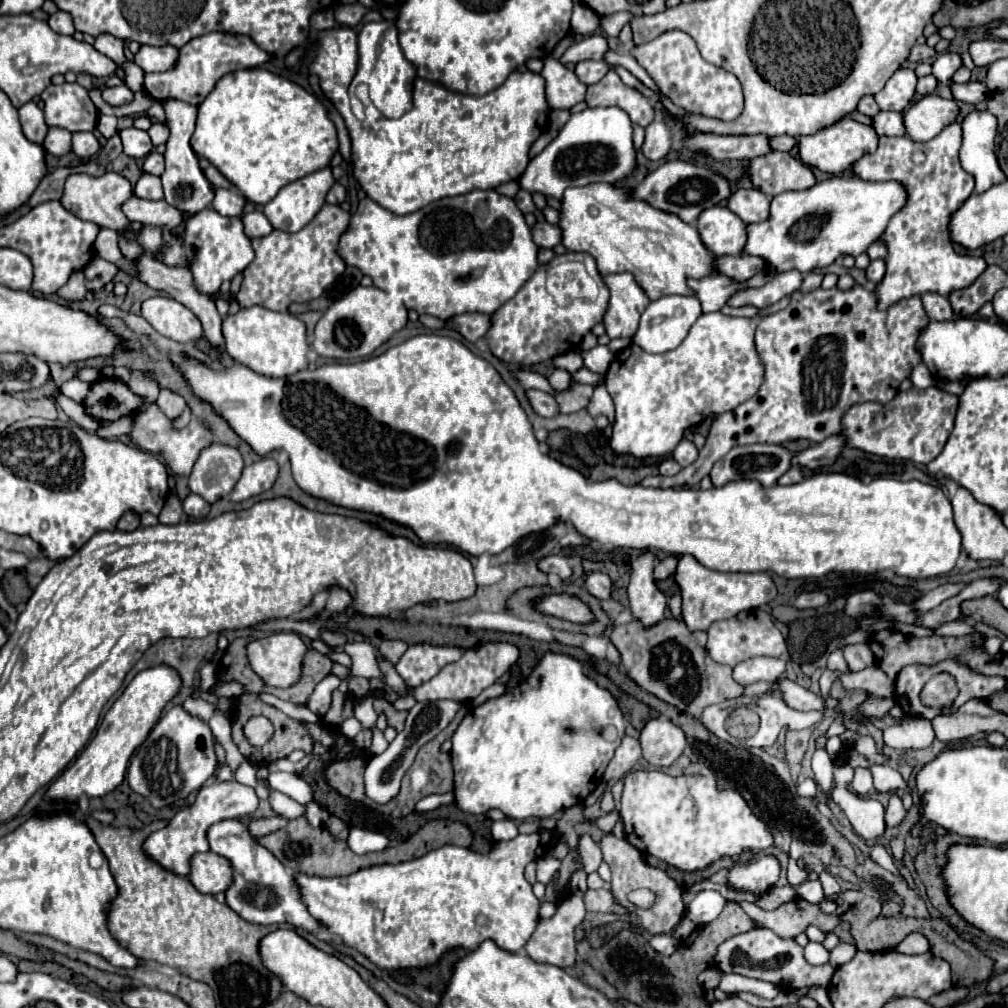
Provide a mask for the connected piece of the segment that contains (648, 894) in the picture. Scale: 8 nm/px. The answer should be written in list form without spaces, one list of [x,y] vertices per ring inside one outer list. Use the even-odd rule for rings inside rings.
[[[639,890],[639,892],[631,892],[627,898],[629,898],[631,904],[635,904],[635,906],[639,906],[643,910],[649,910],[655,904],[657,896],[651,890]]]

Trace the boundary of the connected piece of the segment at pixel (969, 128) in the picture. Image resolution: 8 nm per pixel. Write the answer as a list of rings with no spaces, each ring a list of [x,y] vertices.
[[[973,110],[963,118],[961,126],[963,126],[961,166],[975,176],[975,192],[985,192],[987,188],[1005,178],[993,152],[997,118],[987,110],[983,112]]]

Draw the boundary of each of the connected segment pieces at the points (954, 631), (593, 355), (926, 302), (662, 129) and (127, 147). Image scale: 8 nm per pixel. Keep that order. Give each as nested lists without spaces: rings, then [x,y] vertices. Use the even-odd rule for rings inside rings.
[[[957,620],[957,622],[949,622],[949,624],[943,624],[935,630],[937,636],[967,636],[967,634],[975,634],[975,626],[965,622],[965,620]]]
[[[597,344],[595,348],[591,350],[581,350],[577,348],[577,354],[583,358],[583,366],[591,372],[607,372],[611,360],[613,360],[613,354],[607,346],[601,346]]]
[[[927,292],[921,296],[921,300],[923,300],[923,308],[931,320],[953,320],[955,318],[947,296]]]
[[[653,120],[645,128],[645,144],[643,144],[643,154],[649,160],[661,160],[669,154],[671,150],[671,132],[669,126],[663,120]]]
[[[123,128],[119,130],[119,136],[123,140],[123,152],[131,158],[143,158],[151,152],[153,144],[151,144],[151,138],[145,130],[139,130],[139,128]]]

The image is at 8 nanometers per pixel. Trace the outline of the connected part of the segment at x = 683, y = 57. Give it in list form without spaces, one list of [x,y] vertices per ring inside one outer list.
[[[665,32],[651,42],[633,46],[631,56],[647,70],[661,94],[665,94],[675,106],[717,120],[735,120],[743,112],[743,92],[739,80],[731,72],[705,62],[695,40],[687,32]]]

